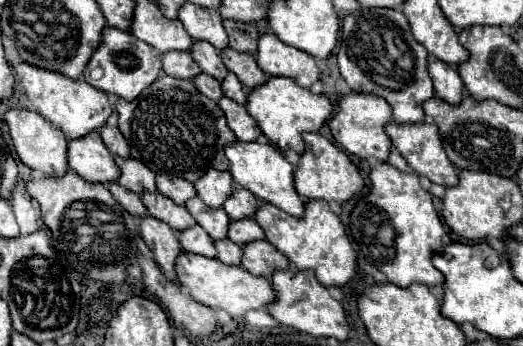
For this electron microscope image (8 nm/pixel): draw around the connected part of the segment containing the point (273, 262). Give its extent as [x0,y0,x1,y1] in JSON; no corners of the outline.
[242,240,290,278]

